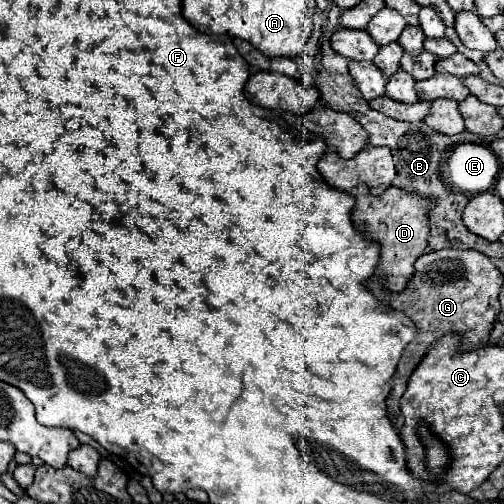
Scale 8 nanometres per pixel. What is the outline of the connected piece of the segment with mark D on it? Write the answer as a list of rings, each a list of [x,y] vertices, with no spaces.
[[[358,184],[352,188],[356,196],[354,222],[358,228],[366,232],[370,240],[376,240],[382,248],[382,260],[378,266],[378,274],[386,274],[386,288],[394,292],[402,292],[410,278],[414,276],[414,262],[424,254],[428,246],[430,234],[430,208],[432,198],[420,196],[416,192],[404,192],[404,188],[390,186],[382,196],[372,196],[366,184]]]

